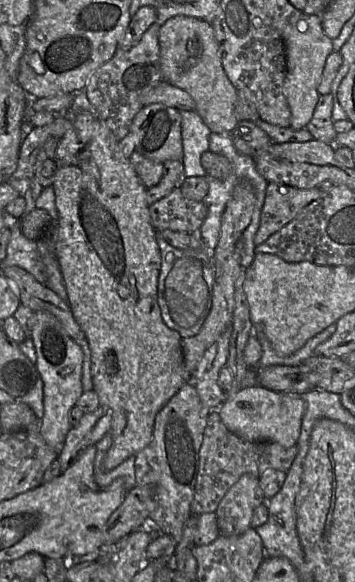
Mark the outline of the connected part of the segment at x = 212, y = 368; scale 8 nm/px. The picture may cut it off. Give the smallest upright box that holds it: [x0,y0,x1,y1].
[191,326,232,412]

